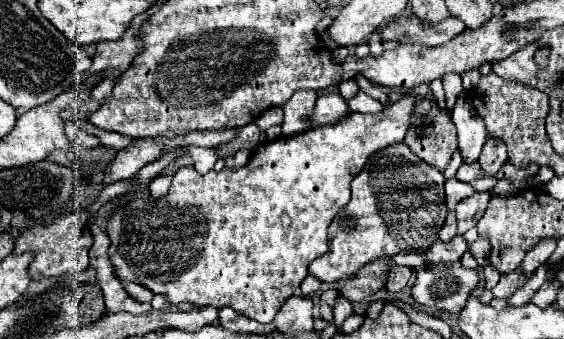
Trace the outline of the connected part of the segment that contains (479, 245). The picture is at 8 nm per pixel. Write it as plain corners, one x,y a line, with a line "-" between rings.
476,239
470,247
470,253
476,257
480,267
488,265
488,251
490,251
490,243
486,239

